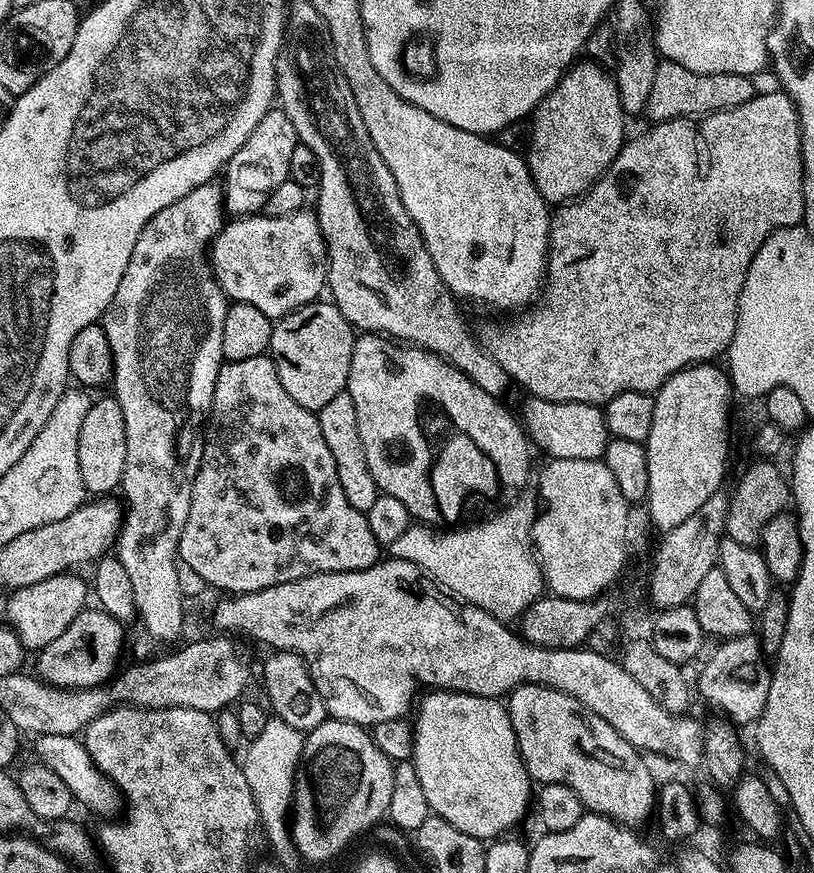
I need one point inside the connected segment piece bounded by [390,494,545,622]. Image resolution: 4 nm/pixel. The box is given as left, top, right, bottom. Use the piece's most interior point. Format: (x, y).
(492, 565)

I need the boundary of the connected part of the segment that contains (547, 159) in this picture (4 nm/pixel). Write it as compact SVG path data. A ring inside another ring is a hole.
M577 62L558 86L536 107L530 120L530 143L526 148L528 169L538 194L549 205L564 206L581 197L609 168L626 143L626 117L611 75L595 62Z

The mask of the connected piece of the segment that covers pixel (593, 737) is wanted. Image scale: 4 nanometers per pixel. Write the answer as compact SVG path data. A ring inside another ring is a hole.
M523 684L509 692L506 707L524 768L537 785L570 786L589 813L605 816L625 826L640 826L636 824L642 823L651 812L653 815L658 804L658 783L644 761L647 759L638 749L630 746L630 742L626 742L626 738L622 738L622 734L618 734L606 718L598 718L594 710L586 710L586 706L570 698L570 694L537 684Z

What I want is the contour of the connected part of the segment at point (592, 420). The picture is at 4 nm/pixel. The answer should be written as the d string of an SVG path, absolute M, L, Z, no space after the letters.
M528 396L525 399L522 427L531 443L551 459L592 459L604 455L609 442L603 409L588 403L556 403L553 400Z

